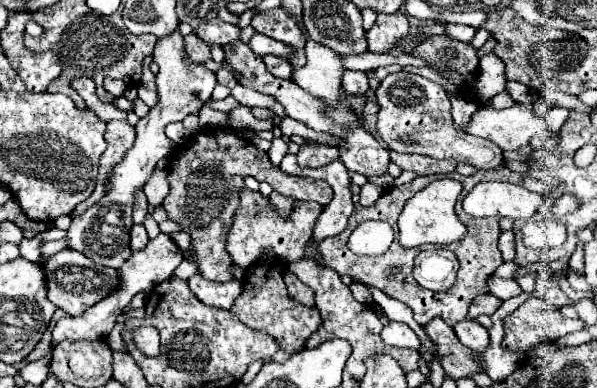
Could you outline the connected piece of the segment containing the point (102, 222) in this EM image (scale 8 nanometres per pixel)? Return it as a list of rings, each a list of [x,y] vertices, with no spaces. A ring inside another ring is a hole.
[[[178,30],[172,36],[156,42],[154,62],[160,66],[160,72],[156,76],[156,92],[158,92],[156,106],[136,124],[136,142],[124,154],[124,158],[112,168],[112,174],[104,184],[106,194],[84,214],[76,216],[66,234],[68,248],[78,252],[90,252],[92,258],[100,254],[100,260],[102,262],[110,260],[110,266],[114,268],[118,268],[118,264],[124,264],[132,256],[132,250],[128,246],[128,234],[132,228],[132,210],[136,192],[144,188],[156,164],[168,154],[172,154],[176,148],[176,144],[164,134],[166,124],[182,121],[188,114],[198,112],[218,84],[214,72],[206,70],[202,64],[190,62],[190,58],[186,56],[184,40]]]

